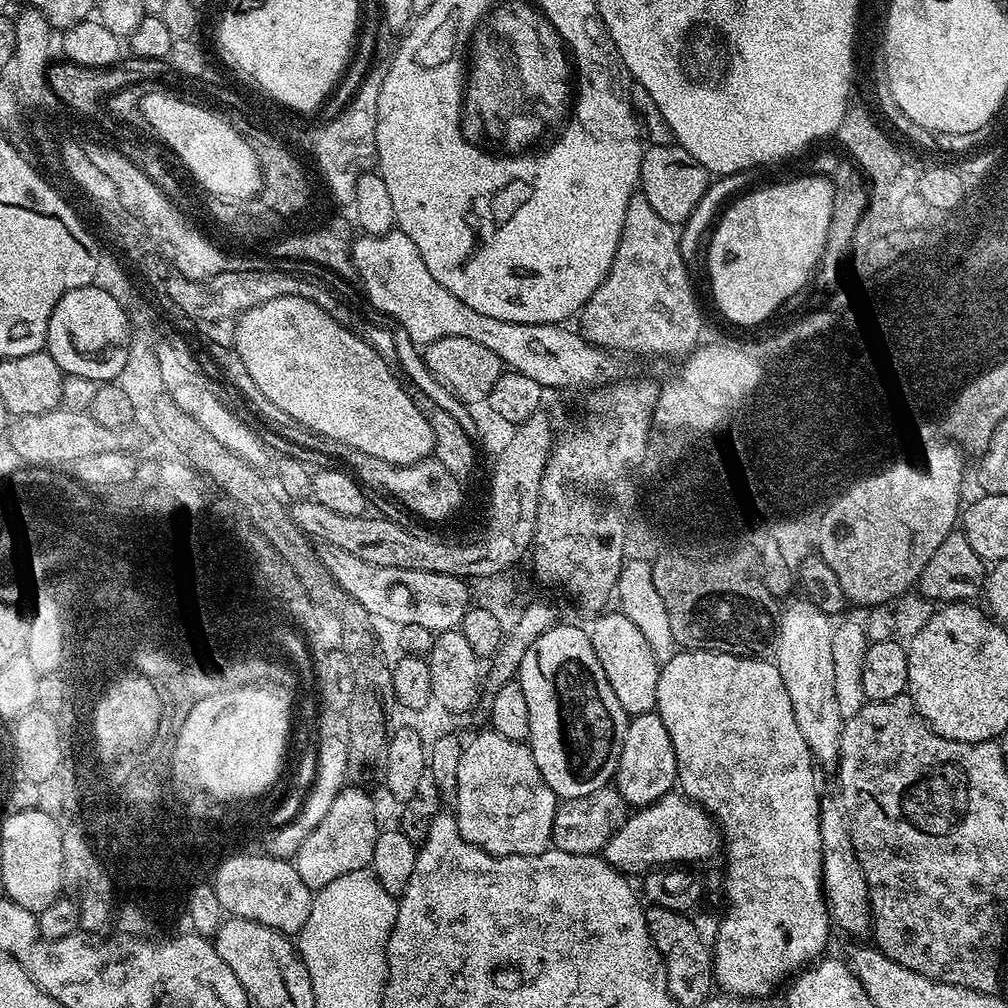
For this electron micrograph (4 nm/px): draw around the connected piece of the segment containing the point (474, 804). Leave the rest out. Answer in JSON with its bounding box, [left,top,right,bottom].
[454,730,558,856]

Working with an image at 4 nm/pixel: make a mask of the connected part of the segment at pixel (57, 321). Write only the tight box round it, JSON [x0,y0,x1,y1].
[46,283,132,382]

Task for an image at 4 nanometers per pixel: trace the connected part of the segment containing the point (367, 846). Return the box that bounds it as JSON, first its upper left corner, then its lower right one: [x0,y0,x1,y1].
[294,786,378,890]

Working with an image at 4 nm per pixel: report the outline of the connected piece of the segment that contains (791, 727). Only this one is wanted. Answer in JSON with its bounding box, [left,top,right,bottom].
[656,651,828,998]

